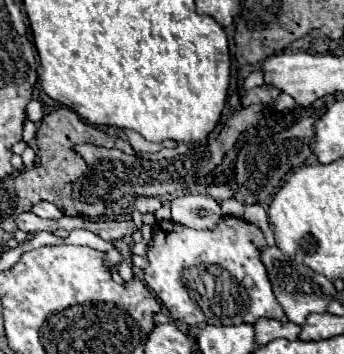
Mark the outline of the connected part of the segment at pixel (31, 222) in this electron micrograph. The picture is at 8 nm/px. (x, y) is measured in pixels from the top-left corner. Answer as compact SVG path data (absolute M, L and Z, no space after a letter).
M24 212L17 215L17 227L26 233L55 232L57 222L55 220L41 220L39 216L34 215L32 212Z

